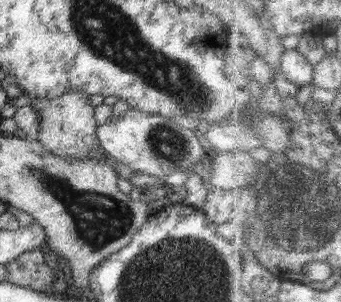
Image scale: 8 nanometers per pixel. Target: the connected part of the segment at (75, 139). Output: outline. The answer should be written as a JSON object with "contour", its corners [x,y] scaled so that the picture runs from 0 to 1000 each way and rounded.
{"contour":[[[240,301],[196,305],[155,328],[97,325],[85,344],[106,361],[114,384],[114,434],[106,450],[141,503],[188,523],[273,523],[276,503],[293,487],[282,450],[284,417],[276,394],[276,351],[258,311]]]}

